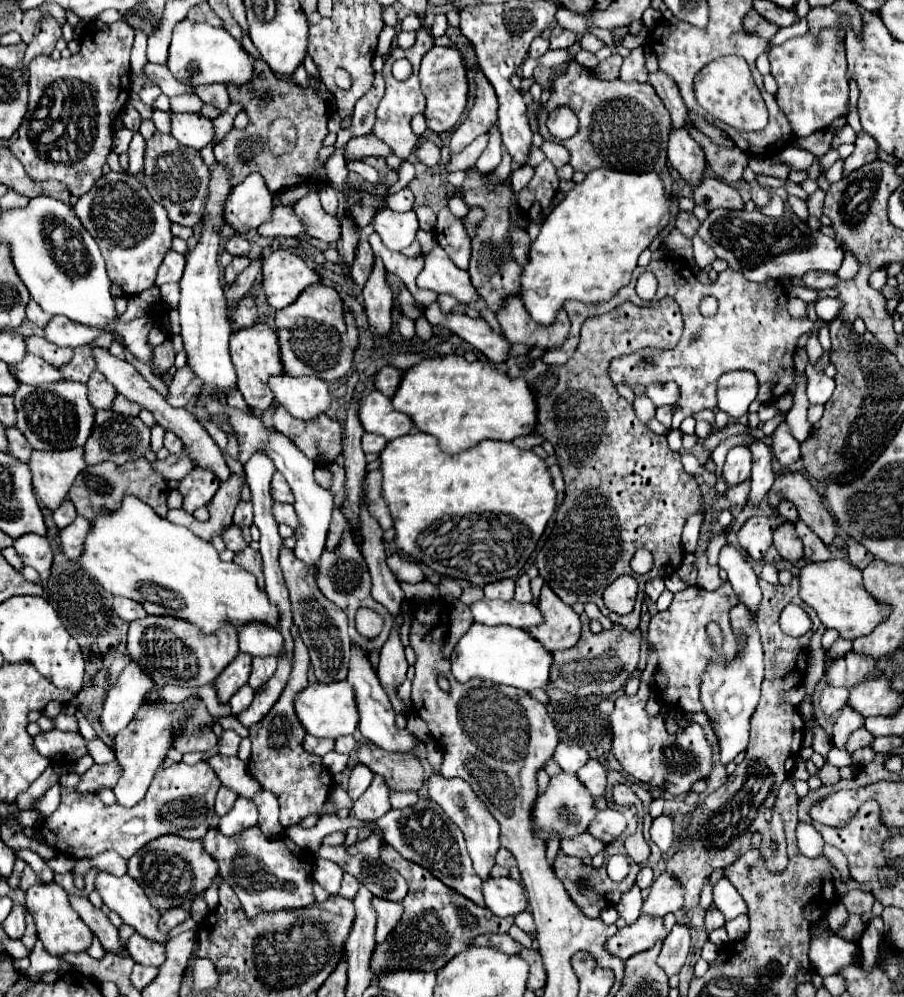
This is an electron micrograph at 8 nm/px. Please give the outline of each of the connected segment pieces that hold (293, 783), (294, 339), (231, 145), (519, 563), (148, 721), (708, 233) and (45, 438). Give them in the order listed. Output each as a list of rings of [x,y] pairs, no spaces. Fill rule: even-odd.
[[[295,638],[295,662],[293,662],[293,672],[291,678],[277,700],[277,704],[269,710],[269,714],[257,722],[255,726],[249,728],[249,738],[253,742],[253,754],[247,762],[249,772],[257,778],[263,790],[269,790],[271,794],[277,796],[279,806],[281,806],[281,826],[287,828],[291,824],[299,824],[305,816],[309,814],[319,814],[323,808],[323,802],[327,800],[327,794],[331,790],[331,774],[323,766],[321,758],[315,754],[305,752],[303,748],[303,738],[305,730],[295,718],[295,694],[307,686],[307,668],[309,668],[309,654],[307,646],[303,644],[301,638]]]
[[[309,286],[291,306],[277,310],[275,328],[279,334],[281,358],[289,376],[317,376],[325,382],[339,380],[353,364],[353,350],[347,342],[343,300],[335,288]]]
[[[253,60],[255,66],[255,78],[247,82],[247,86],[231,86],[229,96],[231,102],[243,104],[245,112],[249,114],[249,126],[245,130],[231,128],[227,136],[215,146],[215,158],[219,162],[227,162],[231,166],[231,182],[233,186],[243,182],[243,176],[247,178],[253,172],[259,172],[267,188],[275,194],[279,190],[293,188],[297,184],[327,184],[323,164],[317,160],[317,152],[323,146],[323,138],[327,136],[327,120],[329,120],[329,110],[327,102],[315,92],[315,84],[311,82],[309,88],[301,88],[299,84],[275,76],[265,62]],[[279,116],[285,116],[297,124],[297,146],[285,154],[285,156],[275,156],[269,146],[267,146],[267,130],[271,122]]]
[[[411,432],[391,440],[379,458],[383,472],[383,498],[395,520],[395,544],[399,552],[427,564],[443,576],[467,580],[473,586],[485,586],[503,578],[517,578],[557,508],[557,490],[553,488],[553,478],[545,460],[531,450],[513,446],[511,442],[485,440],[451,456],[439,450],[435,436]],[[501,514],[515,520],[497,520]]]
[[[143,704],[139,708],[139,712],[135,714],[135,718],[129,722],[129,726],[115,736],[115,756],[117,756],[117,762],[123,766],[123,776],[119,778],[119,782],[113,788],[117,804],[131,808],[143,800],[143,796],[157,772],[157,766],[165,760],[165,754],[173,748],[171,730],[179,722],[183,722],[183,714],[179,714],[179,710],[169,714],[159,706]]]
[[[713,210],[705,222],[701,222],[699,236],[709,242],[717,258],[725,260],[729,268],[741,272],[753,282],[765,282],[781,276],[801,278],[811,270],[837,272],[843,262],[841,246],[825,236],[821,230],[811,230],[797,216],[769,218],[759,210]]]
[[[51,382],[43,386],[21,384],[15,392],[17,408],[17,428],[25,434],[35,450],[71,450],[75,446],[85,446],[95,424],[95,408],[87,398],[87,386],[81,382]]]

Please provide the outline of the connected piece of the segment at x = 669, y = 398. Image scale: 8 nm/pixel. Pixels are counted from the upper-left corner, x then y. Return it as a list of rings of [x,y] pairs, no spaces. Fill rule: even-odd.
[[[667,382],[667,384],[653,384],[653,386],[645,388],[645,394],[653,400],[655,406],[675,404],[675,402],[679,400],[679,386],[675,386],[673,382]]]

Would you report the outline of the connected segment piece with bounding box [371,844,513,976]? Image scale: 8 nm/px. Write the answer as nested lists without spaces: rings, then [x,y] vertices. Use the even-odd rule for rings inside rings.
[[[381,846],[379,858],[407,880],[409,892],[405,896],[405,902],[401,902],[403,918],[399,920],[399,926],[395,926],[387,942],[375,944],[371,956],[373,976],[379,974],[379,970],[441,970],[447,960],[459,954],[459,950],[465,950],[477,936],[487,932],[503,934],[513,926],[511,916],[497,918],[495,914],[491,914],[491,910],[469,902],[459,892],[447,888],[443,882],[431,876],[429,870],[423,870],[423,866],[407,862],[397,850],[391,850],[391,846]]]

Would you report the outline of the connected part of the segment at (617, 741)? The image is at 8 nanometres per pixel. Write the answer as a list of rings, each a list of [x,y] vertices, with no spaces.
[[[649,655],[647,666],[640,677],[639,692],[635,696],[619,696],[615,700],[615,710],[609,720],[613,726],[613,754],[623,766],[623,770],[633,776],[637,782],[649,784],[651,788],[665,786],[669,782],[669,792],[685,794],[697,780],[709,778],[713,770],[713,748],[707,742],[703,728],[699,724],[691,724],[691,732],[669,734],[667,732],[667,756],[665,756],[665,724],[663,718],[649,716],[645,712],[645,704],[650,695],[650,683],[657,667],[657,655]]]

